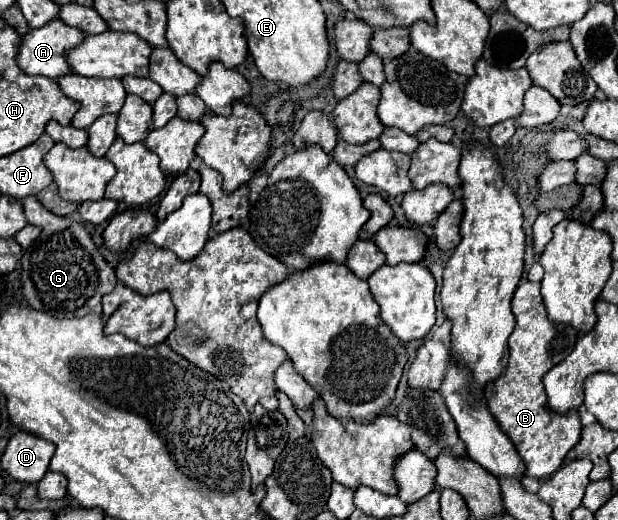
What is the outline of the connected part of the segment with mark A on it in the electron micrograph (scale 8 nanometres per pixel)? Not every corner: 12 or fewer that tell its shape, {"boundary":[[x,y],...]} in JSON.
{"boundary":[[62,20],[30,30],[18,66],[32,76],[60,78],[66,56],[84,32]]}

